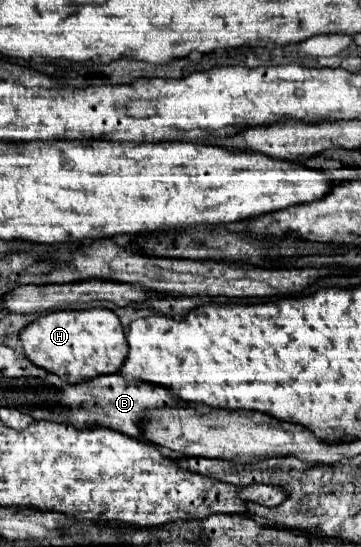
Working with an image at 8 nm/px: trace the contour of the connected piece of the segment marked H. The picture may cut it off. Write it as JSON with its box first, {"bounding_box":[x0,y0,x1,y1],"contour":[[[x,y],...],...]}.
{"bounding_box":[20,310,128,384],"contour":[[[58,310],[40,316],[20,332],[24,354],[40,368],[58,374],[64,382],[76,384],[100,374],[116,374],[128,354],[122,324],[112,310]]]}

